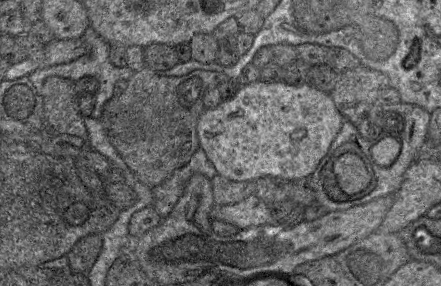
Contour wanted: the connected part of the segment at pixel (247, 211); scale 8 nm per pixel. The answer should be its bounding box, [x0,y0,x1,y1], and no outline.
[211,194,272,229]

